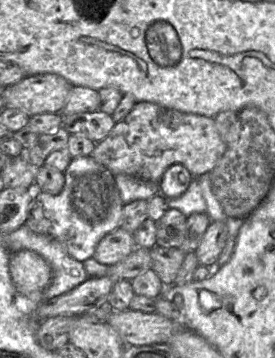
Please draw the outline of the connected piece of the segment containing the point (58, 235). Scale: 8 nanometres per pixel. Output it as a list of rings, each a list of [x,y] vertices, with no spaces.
[[[91,156],[76,157],[64,171],[65,184],[57,195],[34,190],[25,225],[34,233],[60,241],[80,261],[92,258],[100,240],[120,226],[124,203],[115,176]]]

